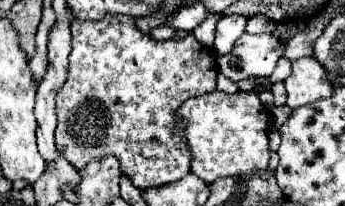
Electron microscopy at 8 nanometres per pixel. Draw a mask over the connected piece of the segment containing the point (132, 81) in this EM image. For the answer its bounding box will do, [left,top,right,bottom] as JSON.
[56,16,216,190]

